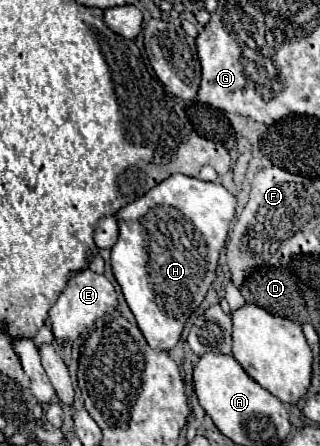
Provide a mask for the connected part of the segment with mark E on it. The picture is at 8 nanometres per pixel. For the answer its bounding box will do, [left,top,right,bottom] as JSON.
[47,268,117,342]

